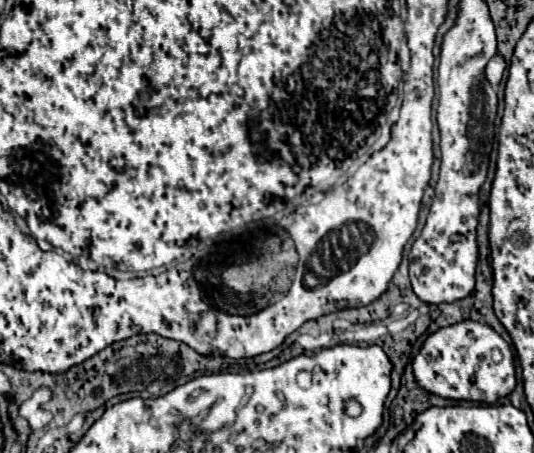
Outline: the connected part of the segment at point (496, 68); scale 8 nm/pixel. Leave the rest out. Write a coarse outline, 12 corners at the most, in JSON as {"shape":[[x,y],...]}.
{"shape":[[500,54],[486,64],[486,80],[498,86],[506,62]]}

